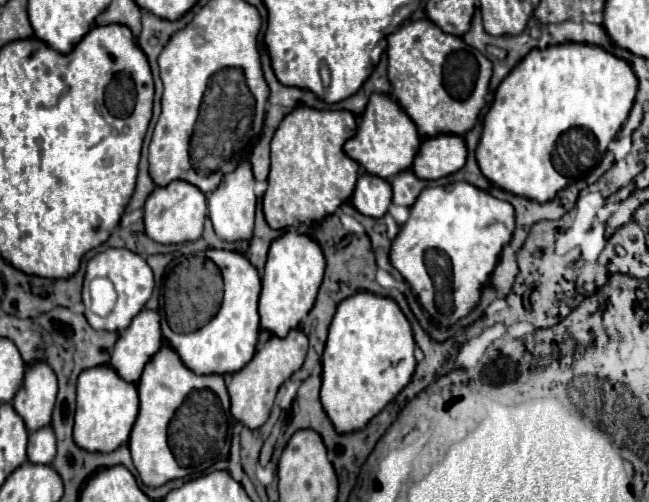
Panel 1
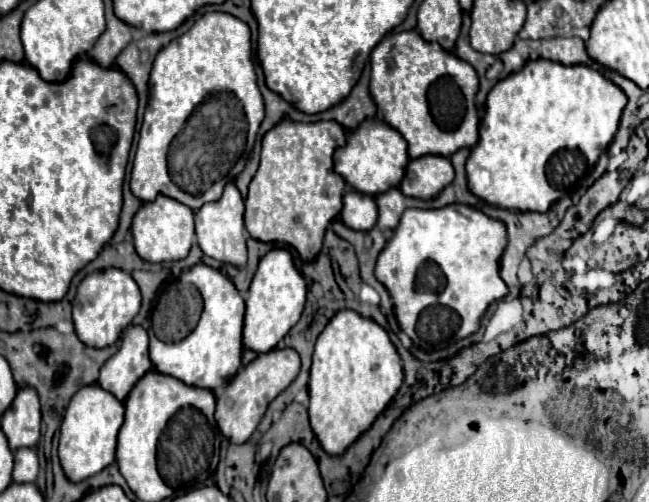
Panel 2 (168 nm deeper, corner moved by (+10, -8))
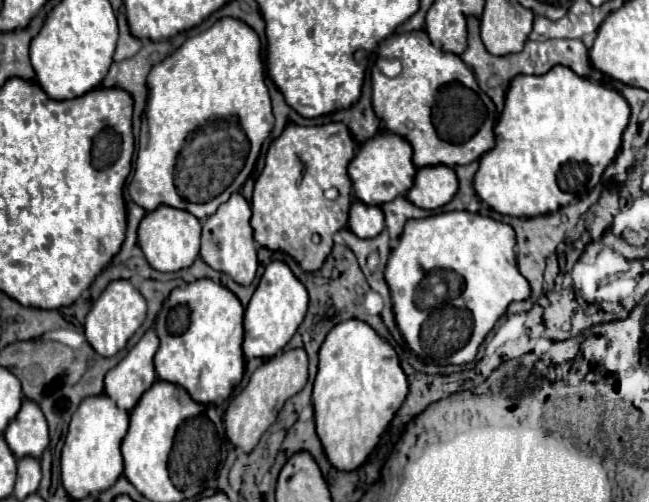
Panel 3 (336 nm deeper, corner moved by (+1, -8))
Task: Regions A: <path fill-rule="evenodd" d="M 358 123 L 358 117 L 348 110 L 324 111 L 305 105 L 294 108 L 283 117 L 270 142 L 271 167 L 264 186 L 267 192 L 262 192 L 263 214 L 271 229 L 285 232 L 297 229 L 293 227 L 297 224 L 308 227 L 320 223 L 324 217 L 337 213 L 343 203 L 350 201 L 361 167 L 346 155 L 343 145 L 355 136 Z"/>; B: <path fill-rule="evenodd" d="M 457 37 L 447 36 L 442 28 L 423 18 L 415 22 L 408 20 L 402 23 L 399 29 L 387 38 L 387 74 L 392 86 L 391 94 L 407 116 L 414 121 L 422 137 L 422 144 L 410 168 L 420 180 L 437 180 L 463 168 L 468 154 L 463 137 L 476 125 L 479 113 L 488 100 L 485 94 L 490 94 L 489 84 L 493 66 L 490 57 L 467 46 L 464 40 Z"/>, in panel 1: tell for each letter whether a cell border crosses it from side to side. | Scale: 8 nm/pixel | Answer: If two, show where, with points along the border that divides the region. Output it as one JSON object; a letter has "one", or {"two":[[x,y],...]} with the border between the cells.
{"A":"one","B":{"two":[[462,137],[452,133],[441,133],[422,139]]}}

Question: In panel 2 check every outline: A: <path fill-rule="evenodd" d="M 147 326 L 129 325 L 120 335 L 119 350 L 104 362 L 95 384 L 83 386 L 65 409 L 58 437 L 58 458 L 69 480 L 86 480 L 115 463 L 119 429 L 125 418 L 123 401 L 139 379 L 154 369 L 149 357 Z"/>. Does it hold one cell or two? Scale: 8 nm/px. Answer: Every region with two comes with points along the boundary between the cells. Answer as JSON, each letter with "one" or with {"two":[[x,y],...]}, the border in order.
{"A":{"two":[[95,383],[98,383],[122,401]]}}

